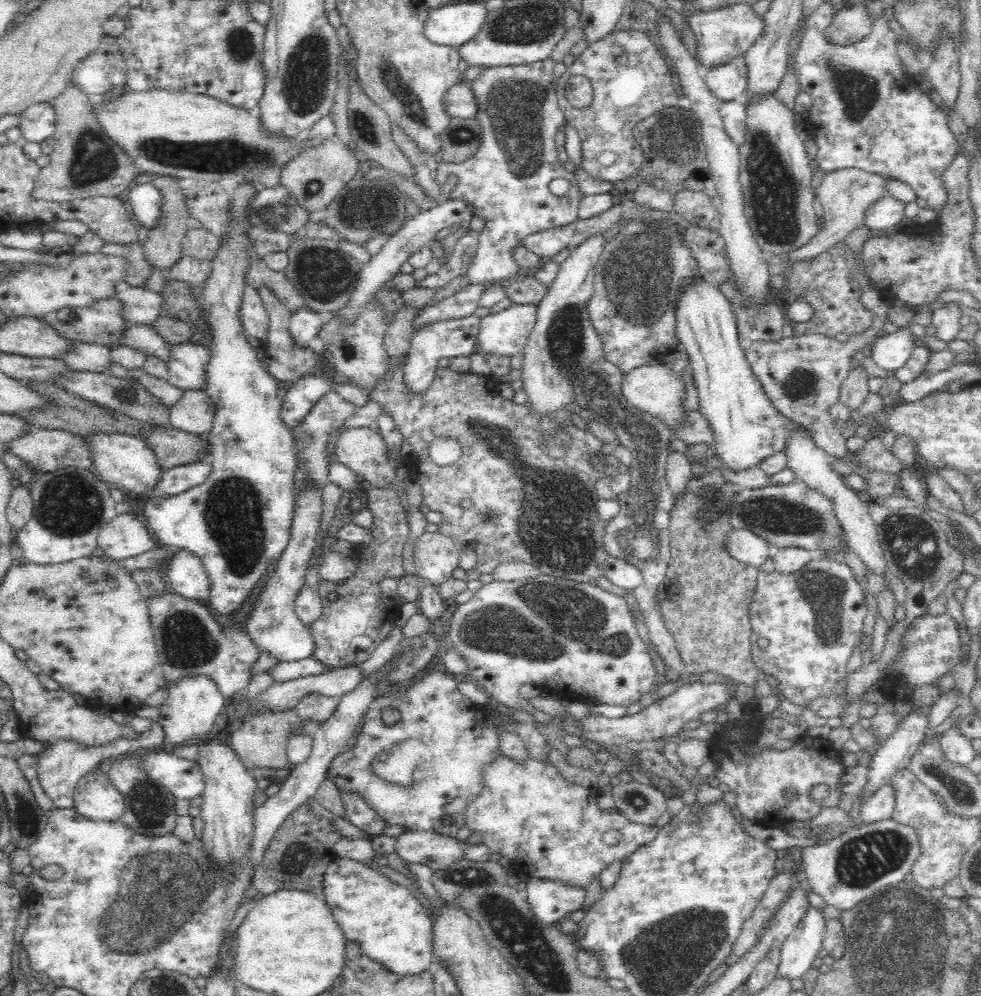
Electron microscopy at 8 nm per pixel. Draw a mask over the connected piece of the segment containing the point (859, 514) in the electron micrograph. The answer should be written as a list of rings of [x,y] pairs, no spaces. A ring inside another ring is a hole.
[[[798,434],[798,436],[792,438],[784,452],[788,457],[788,469],[794,471],[796,480],[803,481],[812,489],[826,493],[826,497],[834,501],[836,517],[838,517],[838,521],[840,521],[845,532],[847,543],[858,553],[866,569],[883,577],[887,570],[887,563],[883,555],[883,548],[878,540],[876,525],[872,517],[870,517],[865,498],[848,486],[843,476],[834,472],[826,452],[817,448],[815,443],[806,436]]]

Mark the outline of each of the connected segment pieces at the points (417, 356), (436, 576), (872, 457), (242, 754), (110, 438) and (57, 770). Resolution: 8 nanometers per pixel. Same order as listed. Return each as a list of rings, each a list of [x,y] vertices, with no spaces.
[[[472,314],[465,316],[461,321],[456,319],[441,320],[422,327],[418,334],[409,341],[410,346],[402,368],[402,383],[404,383],[404,389],[408,391],[408,395],[417,397],[428,390],[434,380],[436,369],[439,367],[438,360],[440,358],[472,356],[475,353],[480,323],[480,316]]]
[[[425,531],[415,542],[413,542],[413,553],[417,576],[421,581],[441,584],[453,578],[453,571],[459,566],[459,554],[461,547],[449,536],[440,534],[439,531]]]
[[[874,435],[866,442],[866,448],[856,454],[856,457],[866,463],[870,469],[880,470],[891,474],[899,474],[906,467],[891,451],[885,449],[881,436]]]
[[[287,710],[286,713],[278,714],[256,714],[256,716],[250,716],[244,719],[243,723],[239,726],[239,729],[231,733],[229,737],[229,744],[236,751],[236,754],[240,757],[240,760],[244,763],[244,766],[249,770],[262,768],[289,768],[290,763],[286,756],[286,748],[289,739],[293,735],[292,730],[296,730],[303,725],[303,722],[299,716],[296,715],[296,710]]]
[[[120,432],[75,436],[85,441],[91,455],[92,472],[112,490],[120,489],[128,496],[146,496],[156,487],[163,469],[157,464],[153,451],[140,436],[134,437]]]
[[[159,721],[152,722],[152,726],[148,730],[138,734],[137,738],[126,738],[118,736],[116,740],[103,744],[102,746],[84,746],[84,744],[76,743],[74,741],[54,742],[46,751],[40,753],[38,756],[38,764],[36,774],[38,775],[38,782],[44,792],[54,805],[58,808],[72,807],[74,804],[74,793],[78,781],[84,774],[88,774],[92,768],[99,766],[102,758],[109,758],[110,756],[118,756],[119,754],[126,754],[126,752],[134,752],[141,748],[152,748],[155,746],[161,748],[165,739],[165,732],[163,726]]]

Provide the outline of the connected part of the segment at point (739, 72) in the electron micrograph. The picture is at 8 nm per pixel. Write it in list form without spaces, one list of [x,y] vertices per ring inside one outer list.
[[[740,55],[729,63],[703,72],[708,89],[721,102],[741,100],[747,88],[745,57]]]

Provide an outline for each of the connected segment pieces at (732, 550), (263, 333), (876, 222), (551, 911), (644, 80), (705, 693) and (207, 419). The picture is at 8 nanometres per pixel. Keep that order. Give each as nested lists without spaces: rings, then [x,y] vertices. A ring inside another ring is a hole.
[[[730,528],[726,549],[737,562],[758,568],[765,564],[773,552],[767,540],[746,528]]]
[[[247,285],[244,289],[239,313],[245,331],[263,342],[268,336],[269,316],[255,286]]]
[[[884,194],[864,210],[865,226],[872,231],[896,229],[906,222],[904,207],[905,203],[901,200]]]
[[[531,877],[524,895],[535,918],[552,925],[583,908],[586,889],[553,878]]]
[[[615,31],[608,34],[606,38],[588,45],[582,53],[575,57],[572,64],[567,66],[566,71],[555,79],[555,85],[557,86],[559,108],[562,109],[568,124],[576,128],[581,139],[581,168],[594,179],[612,183],[624,180],[628,176],[637,176],[642,166],[644,155],[632,134],[636,123],[655,115],[662,109],[676,107],[680,100],[672,87],[672,74],[664,56],[645,34],[638,31]],[[573,75],[585,75],[592,83],[594,98],[592,104],[587,108],[574,108],[567,100],[566,84]]]
[[[685,681],[674,692],[654,701],[644,710],[634,714],[634,716],[624,716],[622,718],[607,718],[604,716],[592,716],[579,720],[579,732],[582,739],[592,740],[596,743],[604,743],[607,746],[617,746],[624,749],[631,740],[641,742],[647,740],[657,741],[667,739],[677,734],[687,722],[700,718],[704,712],[716,710],[721,704],[727,704],[734,698],[734,689],[727,684],[712,682],[702,683]]]
[[[202,389],[184,390],[180,400],[168,409],[168,425],[195,436],[210,433],[214,411],[212,401]]]

